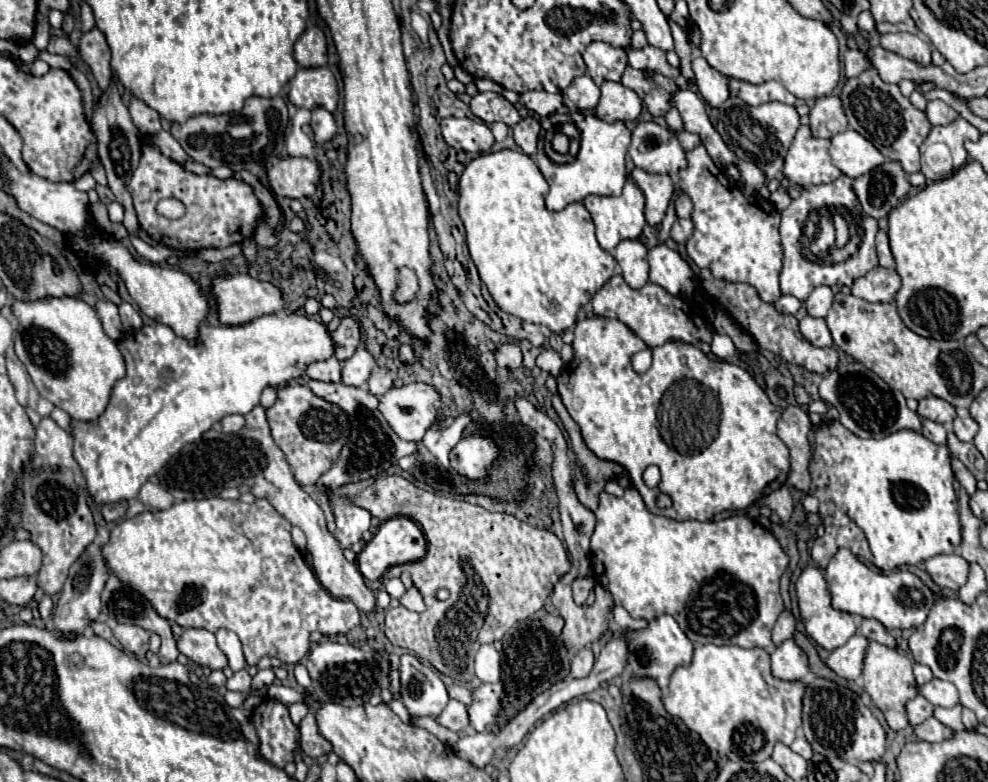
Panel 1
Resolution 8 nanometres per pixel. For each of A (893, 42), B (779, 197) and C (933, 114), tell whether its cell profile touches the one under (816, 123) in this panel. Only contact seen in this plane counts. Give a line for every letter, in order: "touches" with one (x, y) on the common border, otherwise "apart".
A: apart
B: apart
C: apart

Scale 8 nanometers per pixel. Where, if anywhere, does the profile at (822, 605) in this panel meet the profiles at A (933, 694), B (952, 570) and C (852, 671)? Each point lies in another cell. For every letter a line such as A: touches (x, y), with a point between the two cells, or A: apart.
A: apart
B: apart
C: touches (846, 641)

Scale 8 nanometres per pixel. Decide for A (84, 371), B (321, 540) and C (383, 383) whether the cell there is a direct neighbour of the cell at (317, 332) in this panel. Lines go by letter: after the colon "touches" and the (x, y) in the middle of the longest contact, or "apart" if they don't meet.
A: touches (111, 390)
B: touches (180, 449)
C: apart

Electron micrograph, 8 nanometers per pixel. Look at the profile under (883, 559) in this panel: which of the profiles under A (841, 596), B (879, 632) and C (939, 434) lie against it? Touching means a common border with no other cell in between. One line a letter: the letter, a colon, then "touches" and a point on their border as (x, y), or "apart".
A: touches (851, 551)
B: apart
C: touches (931, 440)

